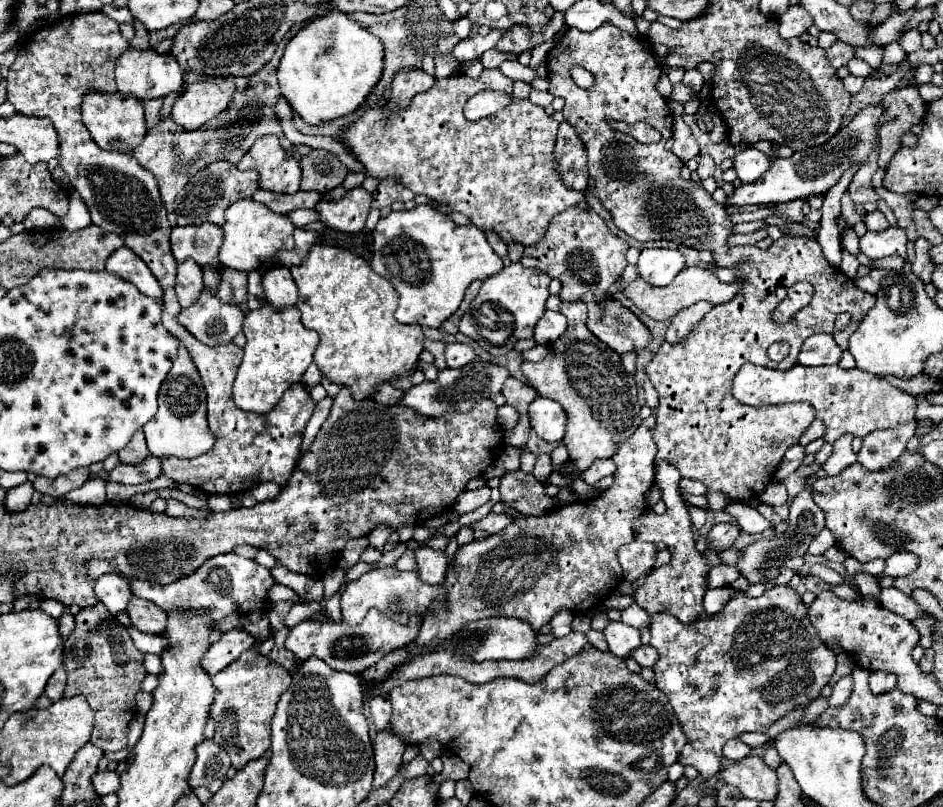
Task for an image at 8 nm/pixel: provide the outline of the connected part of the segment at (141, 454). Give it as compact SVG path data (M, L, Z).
M138 430L132 440L128 442L126 448L122 448L118 452L120 456L120 462L124 464L136 464L136 462L142 462L146 456L148 456L148 448L146 448L146 440L144 440L144 432Z

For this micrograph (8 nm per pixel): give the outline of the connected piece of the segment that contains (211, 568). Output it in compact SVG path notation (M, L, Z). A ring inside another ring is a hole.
M220 554L204 562L198 570L192 574L180 578L174 584L162 586L158 582L144 582L136 578L128 578L126 574L120 574L130 586L132 594L144 600L154 602L162 610L170 608L208 608L212 612L212 620L220 620L230 614L246 614L252 610L266 610L268 608L268 598L266 592L274 584L274 578L268 568L260 566L254 560L236 556L236 554ZM266 600L266 602L264 602Z

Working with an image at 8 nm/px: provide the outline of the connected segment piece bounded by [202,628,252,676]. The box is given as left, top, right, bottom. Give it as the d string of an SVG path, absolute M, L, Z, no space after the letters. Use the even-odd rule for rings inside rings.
M234 628L222 634L222 638L218 642L214 642L208 652L202 658L202 668L214 676L216 672L224 670L228 664L232 664L244 650L248 650L252 646L252 636L242 630L242 628Z

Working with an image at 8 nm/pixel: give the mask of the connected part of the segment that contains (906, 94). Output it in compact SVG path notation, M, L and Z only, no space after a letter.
M916 86L896 88L890 94L882 98L882 104L886 108L886 116L880 128L880 152L878 152L878 164L880 168L886 168L892 160L892 154L902 148L900 138L912 130L912 126L922 124L926 114L926 102L922 100Z

